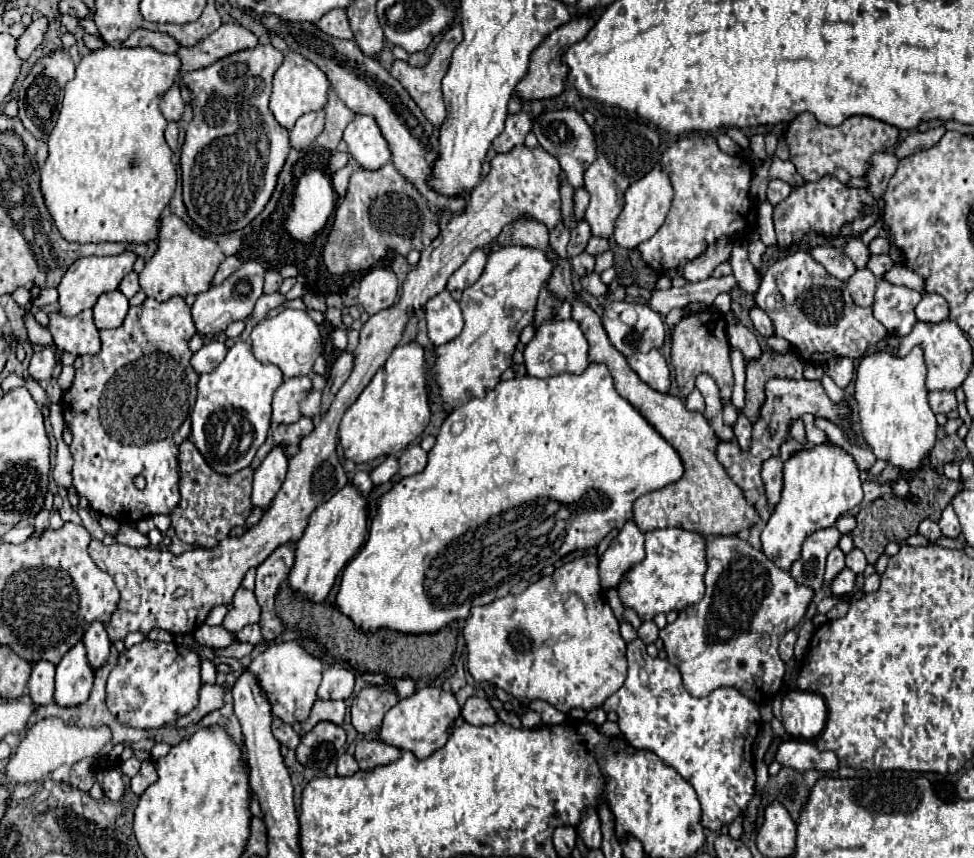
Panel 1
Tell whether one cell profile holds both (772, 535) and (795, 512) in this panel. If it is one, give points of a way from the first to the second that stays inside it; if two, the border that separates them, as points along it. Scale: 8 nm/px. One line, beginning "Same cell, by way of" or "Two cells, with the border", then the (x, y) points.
Same cell, by way of (783, 521)

